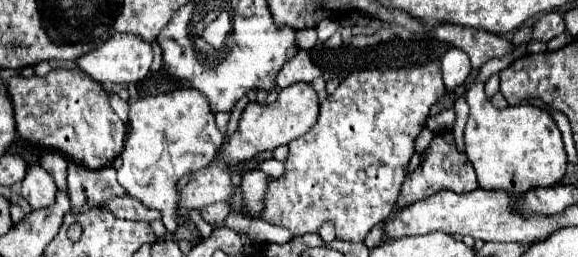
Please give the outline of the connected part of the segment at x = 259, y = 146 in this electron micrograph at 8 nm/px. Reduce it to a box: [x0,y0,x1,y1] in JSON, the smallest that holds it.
[220,83,318,165]

